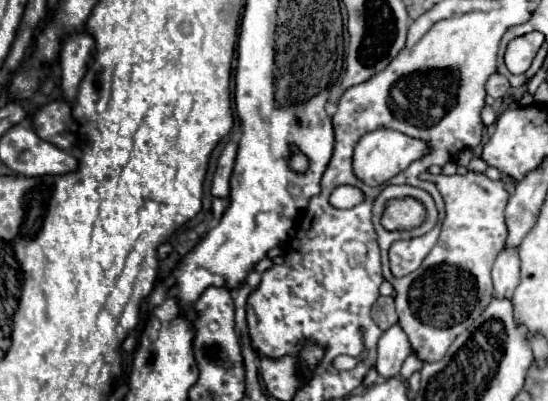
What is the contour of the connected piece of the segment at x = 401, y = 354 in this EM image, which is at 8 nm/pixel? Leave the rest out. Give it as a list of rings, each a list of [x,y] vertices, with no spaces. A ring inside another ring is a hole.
[[[396,323],[390,329],[386,329],[378,341],[378,361],[376,369],[382,377],[394,377],[400,373],[400,367],[404,359],[412,353],[408,335],[402,331],[402,327]]]

